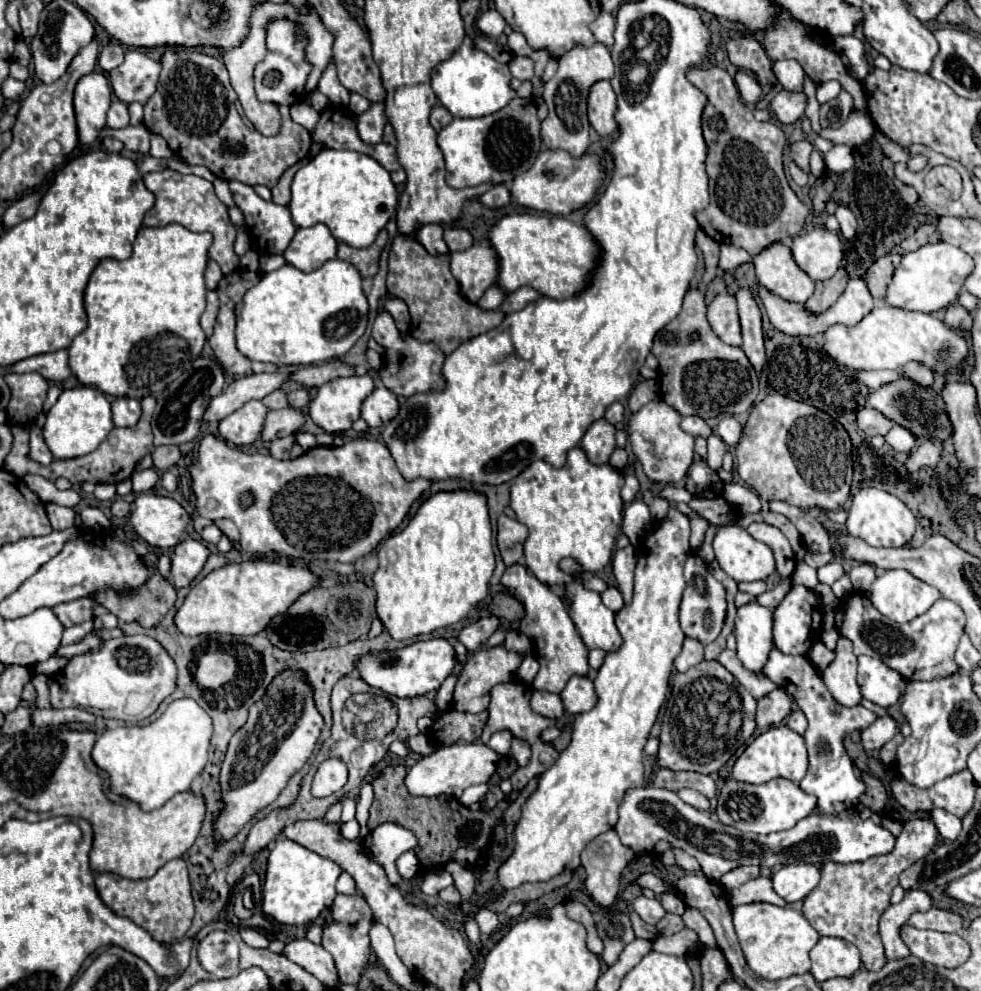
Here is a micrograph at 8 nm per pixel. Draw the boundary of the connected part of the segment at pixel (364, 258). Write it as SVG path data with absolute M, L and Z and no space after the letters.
M382 230L378 234L378 238L374 240L374 244L368 248L358 250L358 248L350 248L346 244L338 244L338 258L354 264L358 268L360 276L374 278L378 272L378 258L380 258L380 252L382 252L386 240L388 240L388 232Z

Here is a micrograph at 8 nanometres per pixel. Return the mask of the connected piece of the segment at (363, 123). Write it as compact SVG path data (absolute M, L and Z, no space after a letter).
M370 104L370 108L358 116L358 134L362 138L362 142L366 144L378 144L382 142L382 130L386 124L386 116L384 116L384 104Z

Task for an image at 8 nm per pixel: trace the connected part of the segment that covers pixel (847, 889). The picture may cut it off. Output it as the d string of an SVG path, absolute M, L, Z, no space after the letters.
M932 816L916 818L904 824L902 834L896 838L894 850L886 856L872 856L870 860L854 864L826 862L822 866L822 880L818 888L814 888L814 892L804 898L802 914L820 936L836 936L852 942L860 950L864 966L874 972L880 970L886 964L886 956L878 930L878 920L882 912L890 906L890 894L892 888L898 884L898 876L904 872L904 868L910 868L914 862L924 858L934 848L936 838L938 828Z

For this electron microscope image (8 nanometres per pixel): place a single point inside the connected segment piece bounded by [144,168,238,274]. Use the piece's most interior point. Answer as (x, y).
(185, 199)

